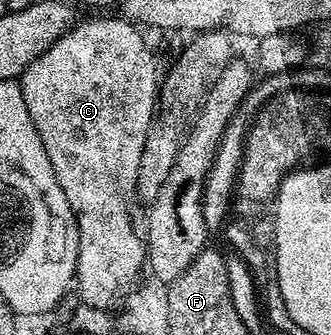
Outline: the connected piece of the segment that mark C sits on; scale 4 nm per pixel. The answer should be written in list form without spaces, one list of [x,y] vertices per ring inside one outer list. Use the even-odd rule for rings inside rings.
[[[121,16],[115,18],[90,18],[87,22],[75,21],[69,32],[60,36],[22,74],[20,85],[24,104],[28,104],[28,116],[32,116],[32,124],[36,124],[36,132],[40,140],[44,142],[44,152],[48,152],[48,160],[52,160],[52,172],[56,172],[56,180],[60,188],[64,188],[64,196],[72,208],[74,217],[78,220],[78,269],[76,271],[76,294],[83,298],[89,305],[91,311],[96,311],[99,307],[106,307],[111,298],[120,296],[122,290],[127,288],[128,281],[132,280],[133,274],[138,274],[138,262],[146,253],[146,244],[139,234],[139,223],[136,221],[136,195],[138,193],[138,173],[140,172],[140,152],[144,152],[144,140],[148,136],[150,126],[154,122],[156,113],[156,103],[158,91],[160,89],[160,70],[154,63],[154,54],[150,51],[148,43],[142,39],[142,34],[137,25],[127,22]]]

